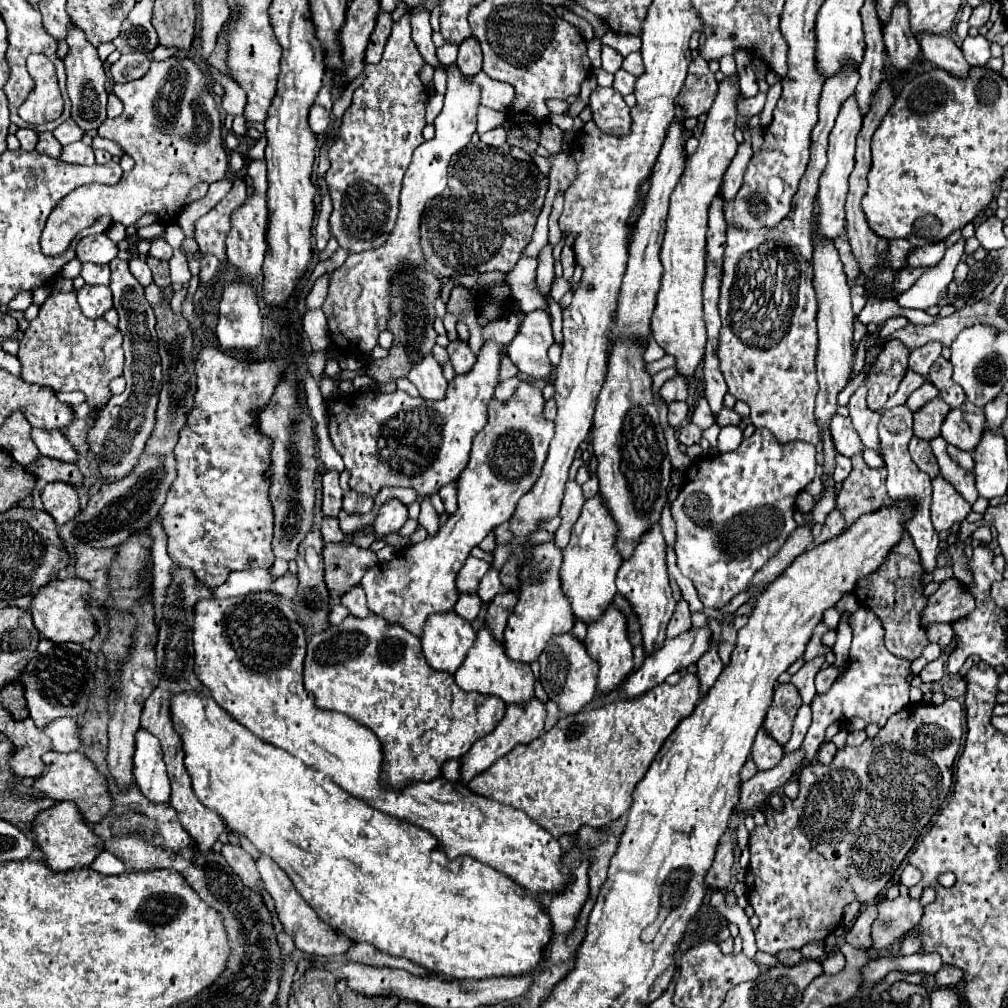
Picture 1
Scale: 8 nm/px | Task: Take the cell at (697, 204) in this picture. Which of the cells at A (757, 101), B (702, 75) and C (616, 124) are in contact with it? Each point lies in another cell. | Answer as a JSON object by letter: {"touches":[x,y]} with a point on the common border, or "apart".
{"A":{"touches":[737,108]},"B":{"touches":[714,98]},"C":"apart"}

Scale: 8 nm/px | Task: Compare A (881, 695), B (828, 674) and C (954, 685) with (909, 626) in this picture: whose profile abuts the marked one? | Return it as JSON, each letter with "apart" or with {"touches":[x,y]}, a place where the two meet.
{"A":{"touches":[883,634]},"B":"apart","C":"apart"}

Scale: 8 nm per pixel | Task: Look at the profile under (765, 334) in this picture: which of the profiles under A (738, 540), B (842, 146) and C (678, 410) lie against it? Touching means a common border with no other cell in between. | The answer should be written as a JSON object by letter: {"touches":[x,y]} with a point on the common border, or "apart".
{"A":{"touches":[781,441]},"B":{"touches":[827,143]},"C":"apart"}

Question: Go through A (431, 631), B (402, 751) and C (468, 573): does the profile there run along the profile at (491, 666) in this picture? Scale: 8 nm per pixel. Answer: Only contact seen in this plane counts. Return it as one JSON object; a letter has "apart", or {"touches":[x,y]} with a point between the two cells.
{"A":{"touches":[466,653]},"B":{"touches":[478,691]},"C":"apart"}

